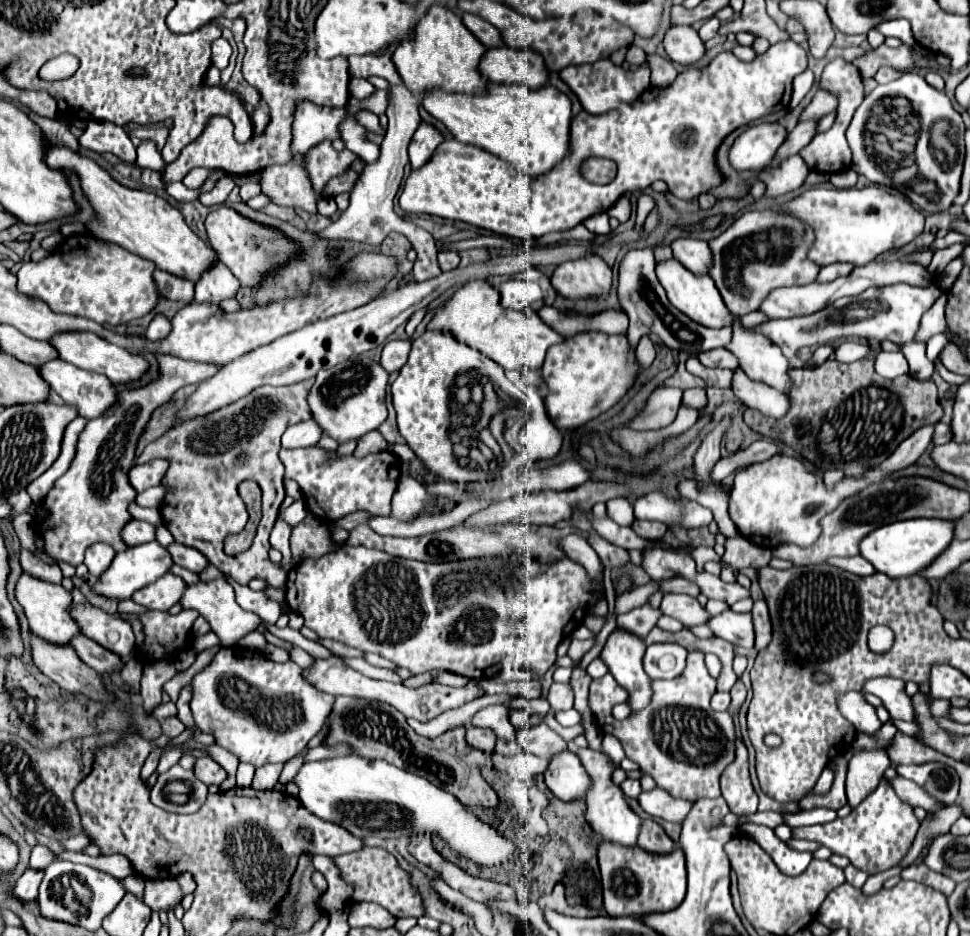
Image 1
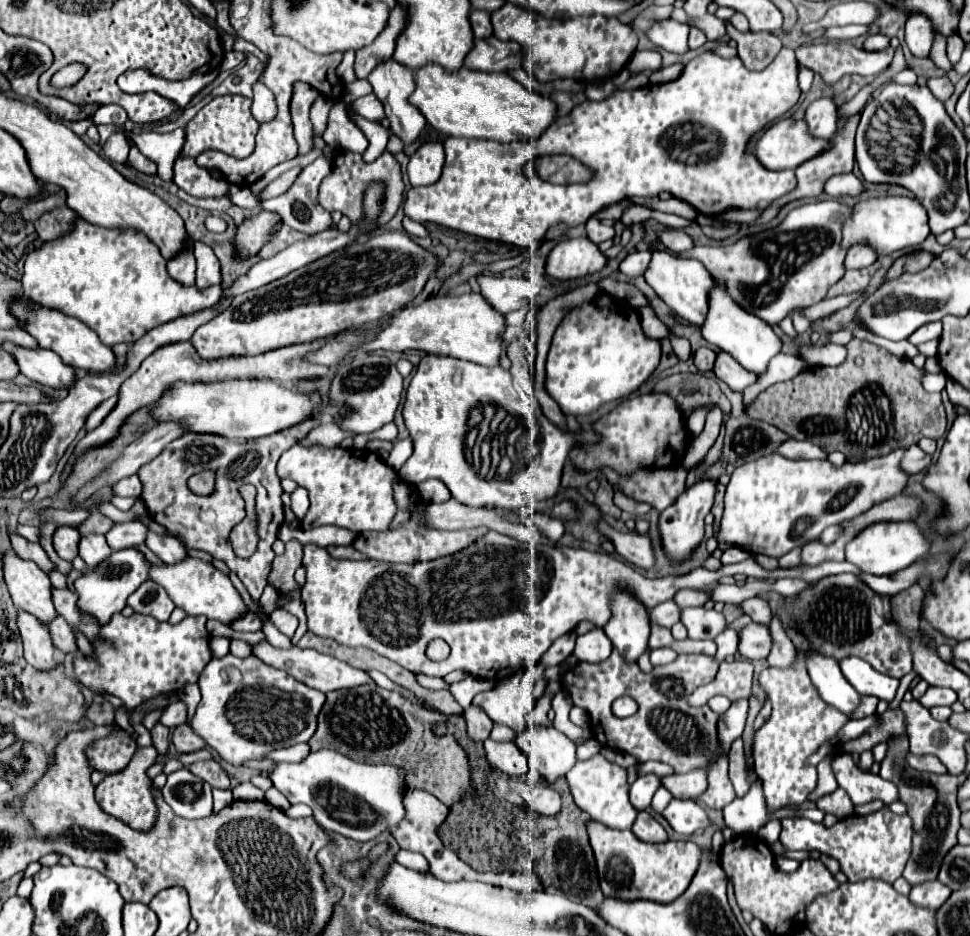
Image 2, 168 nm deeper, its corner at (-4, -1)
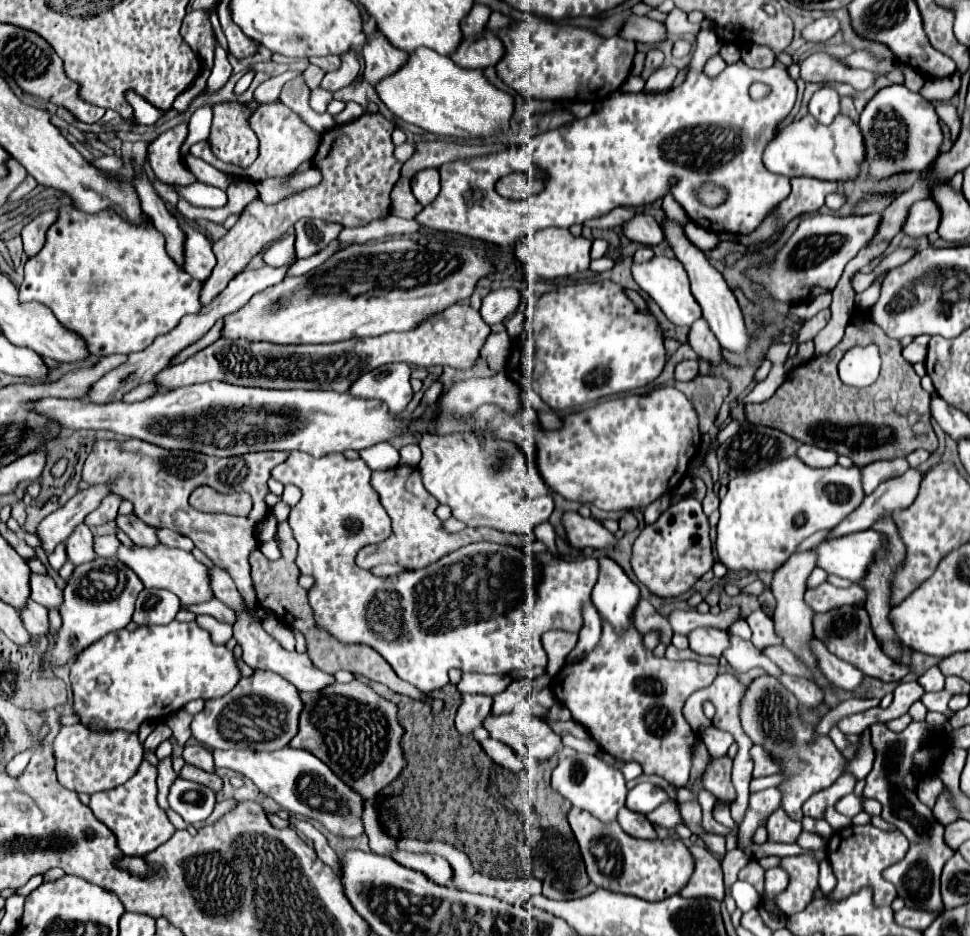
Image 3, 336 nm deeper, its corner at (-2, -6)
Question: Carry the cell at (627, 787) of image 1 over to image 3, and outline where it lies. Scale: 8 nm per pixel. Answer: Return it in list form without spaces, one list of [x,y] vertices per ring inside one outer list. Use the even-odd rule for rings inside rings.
[[[648,782],[636,784],[626,798],[626,808],[630,808],[632,812],[640,812],[640,814],[648,814],[652,812],[656,806],[660,806],[664,800],[668,800],[666,792],[660,790],[658,786],[652,786]]]

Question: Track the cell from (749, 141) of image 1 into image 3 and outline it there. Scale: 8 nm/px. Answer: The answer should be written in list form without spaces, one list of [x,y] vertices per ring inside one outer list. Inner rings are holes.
[[[810,114],[802,120],[794,120],[784,126],[778,136],[766,146],[764,164],[770,172],[794,178],[794,176],[810,176],[830,182],[848,182],[856,180],[860,174],[860,166],[866,160],[864,138],[858,122],[850,116],[838,114],[830,126],[816,122]]]

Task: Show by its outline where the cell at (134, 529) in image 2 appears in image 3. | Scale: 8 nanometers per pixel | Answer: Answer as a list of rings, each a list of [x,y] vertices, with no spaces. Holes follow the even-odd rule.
[[[114,534],[112,536],[98,536],[98,538],[94,538],[94,552],[96,552],[96,556],[112,558],[112,556],[116,556],[118,546],[120,546],[120,542],[118,542],[118,538]]]

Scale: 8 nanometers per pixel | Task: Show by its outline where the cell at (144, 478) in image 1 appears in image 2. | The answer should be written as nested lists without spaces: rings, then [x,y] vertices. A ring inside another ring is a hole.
[[[130,475],[130,477],[124,477],[122,481],[118,481],[114,485],[114,493],[120,497],[140,497],[142,495],[142,483],[140,483],[138,475]]]

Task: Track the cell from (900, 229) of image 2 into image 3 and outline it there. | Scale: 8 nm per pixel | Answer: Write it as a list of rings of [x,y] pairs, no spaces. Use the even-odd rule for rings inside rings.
[[[920,200],[910,208],[908,220],[904,224],[904,234],[910,234],[914,238],[918,236],[928,236],[932,232],[936,232],[940,226],[940,210],[936,206],[936,202],[930,200]]]

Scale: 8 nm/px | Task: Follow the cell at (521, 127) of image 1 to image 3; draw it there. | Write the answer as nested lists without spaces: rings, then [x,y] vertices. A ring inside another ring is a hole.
[[[416,48],[406,64],[388,80],[374,86],[384,106],[408,124],[420,126],[432,134],[446,134],[456,138],[492,136],[510,126],[512,96],[496,90],[482,74],[482,70],[464,70],[448,56],[440,56],[430,48]]]

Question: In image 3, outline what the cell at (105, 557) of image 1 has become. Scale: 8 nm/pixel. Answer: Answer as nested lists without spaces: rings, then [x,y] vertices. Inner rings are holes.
[[[86,524],[76,526],[76,530],[70,534],[68,544],[66,544],[66,554],[74,566],[92,562],[96,558],[94,550],[92,550],[92,532]]]

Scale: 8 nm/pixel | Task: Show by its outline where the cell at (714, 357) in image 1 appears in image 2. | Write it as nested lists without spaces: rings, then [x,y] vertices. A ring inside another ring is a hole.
[[[702,347],[694,353],[694,365],[700,369],[700,371],[712,371],[714,369],[714,357],[716,353],[708,347]]]

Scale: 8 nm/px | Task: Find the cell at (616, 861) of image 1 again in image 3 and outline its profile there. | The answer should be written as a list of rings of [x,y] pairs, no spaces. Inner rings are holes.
[[[570,808],[568,822],[580,846],[588,878],[598,888],[654,902],[678,894],[692,876],[694,860],[684,842],[678,838],[664,838],[664,840],[632,838],[620,828],[618,822],[604,824],[580,808]]]

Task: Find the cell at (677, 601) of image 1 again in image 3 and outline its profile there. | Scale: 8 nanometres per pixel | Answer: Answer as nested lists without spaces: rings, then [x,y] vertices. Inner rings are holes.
[[[696,628],[688,634],[690,648],[702,656],[716,656],[720,658],[724,650],[730,646],[728,632],[716,628]]]

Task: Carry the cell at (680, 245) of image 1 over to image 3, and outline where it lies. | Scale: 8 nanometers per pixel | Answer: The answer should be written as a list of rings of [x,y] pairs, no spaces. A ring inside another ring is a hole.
[[[644,212],[634,214],[622,226],[622,232],[624,232],[624,236],[628,240],[640,242],[640,244],[646,244],[646,246],[656,246],[656,244],[662,242],[662,228],[660,228],[660,224],[650,214],[644,214]]]

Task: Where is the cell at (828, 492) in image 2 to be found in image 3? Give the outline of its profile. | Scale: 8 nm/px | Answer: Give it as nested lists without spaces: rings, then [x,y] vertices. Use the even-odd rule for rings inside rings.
[[[800,458],[780,460],[764,470],[742,474],[728,484],[728,494],[720,502],[720,522],[716,550],[730,570],[778,570],[802,540],[816,530],[838,526],[864,500],[860,468],[810,468]]]

